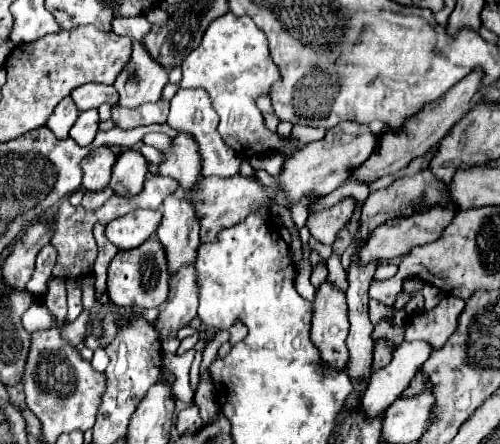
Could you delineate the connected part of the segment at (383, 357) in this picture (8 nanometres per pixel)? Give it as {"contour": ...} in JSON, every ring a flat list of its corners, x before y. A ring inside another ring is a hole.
{"contour":[[378,341,374,345,374,365,372,365,374,371,380,367,386,367,390,359,392,359,392,345,386,341]]}

